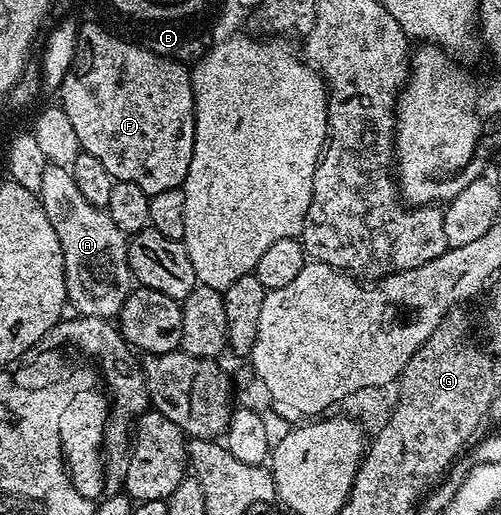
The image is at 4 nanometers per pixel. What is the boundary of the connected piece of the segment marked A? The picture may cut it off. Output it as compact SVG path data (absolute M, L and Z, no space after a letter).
M48 164L45 174L41 177L41 190L37 195L39 201L43 203L49 223L57 233L57 242L61 242L65 286L70 307L72 309L75 307L74 311L80 316L92 316L102 320L118 317L119 311L125 304L125 298L129 298L133 287L129 254L127 253L129 237L121 230L117 230L117 225L113 222L113 218L109 218L107 211L93 206L91 202L85 202L85 196L81 194L81 190L77 190L77 182L73 178L70 168Z

